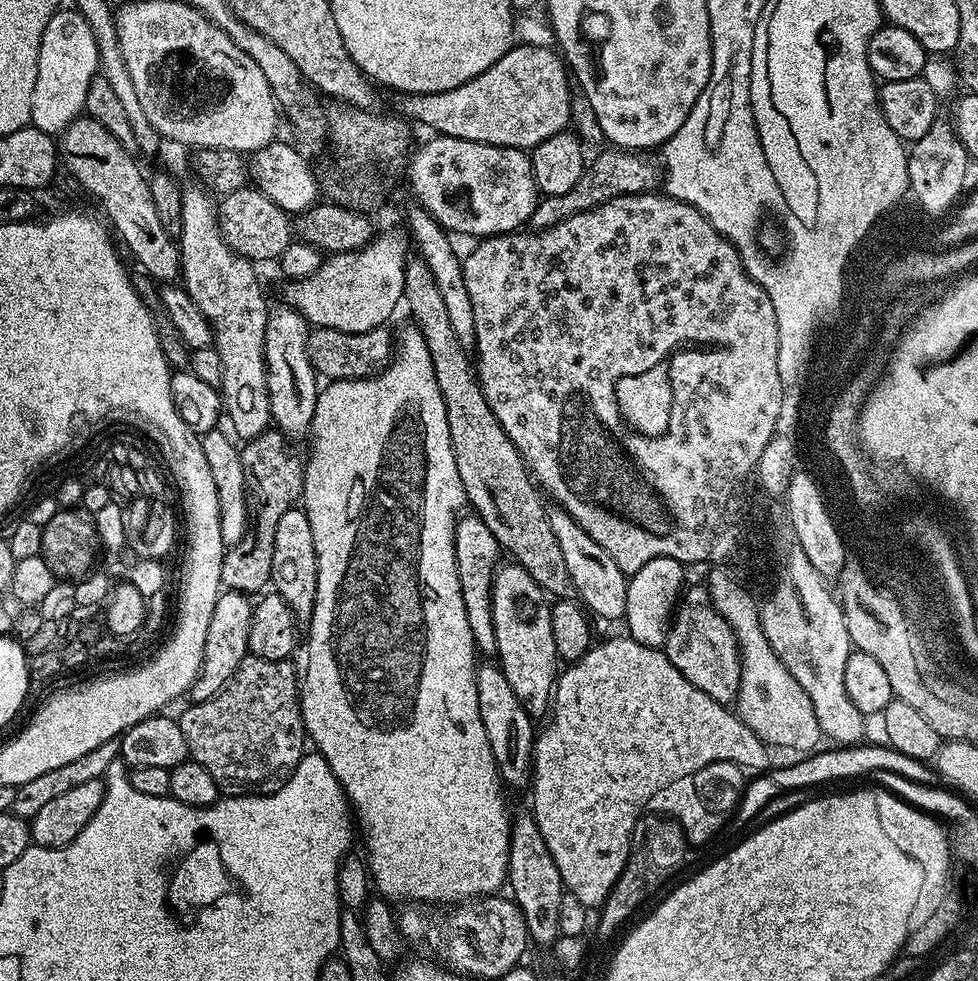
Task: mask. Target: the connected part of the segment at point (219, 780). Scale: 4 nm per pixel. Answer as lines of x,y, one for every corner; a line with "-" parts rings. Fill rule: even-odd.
249,654
240,663
238,670
234,670
234,674
222,686
222,690
218,690
218,694
214,694
214,698
206,698
206,702
198,702
197,704
189,703
187,705
188,709
182,714
179,713
178,719
182,726
182,734
186,734
189,757
199,762
206,770
210,770
210,778
214,778
214,782
220,787
224,796
269,796
270,793
278,791
287,782
290,774
298,766
298,762
304,757
306,733
304,731
304,719
300,713
298,668
295,668
292,663
291,659
267,660

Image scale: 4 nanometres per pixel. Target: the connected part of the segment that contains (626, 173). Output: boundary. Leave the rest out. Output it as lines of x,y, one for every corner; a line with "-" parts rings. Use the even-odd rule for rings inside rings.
615,146
602,151
590,160
585,167
582,178
574,182
573,188
566,194
540,196
530,221
533,229
558,226
558,222
567,216
582,214
591,208
602,206
619,196
635,196
641,192
653,191
662,180
662,164
659,159
651,160
651,155
640,150
621,150

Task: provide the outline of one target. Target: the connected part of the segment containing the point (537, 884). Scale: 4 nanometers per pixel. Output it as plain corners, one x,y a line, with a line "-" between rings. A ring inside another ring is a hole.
525,814
524,817
513,819
512,838
510,840
510,850
508,851
508,879
507,887
512,887
510,891
511,899
515,900
516,905
522,910
524,921
528,923
528,938
533,945
545,944
551,946
560,939
560,927
558,926
558,909
562,906
562,898
566,895
566,889
562,882
562,874
558,874
558,866
546,846
546,838
542,834
535,819
531,815

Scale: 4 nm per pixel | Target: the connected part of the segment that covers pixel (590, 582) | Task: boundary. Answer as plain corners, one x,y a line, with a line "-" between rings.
552,506
547,511
550,527
554,530
555,538
558,538
563,560
569,570
570,581
574,582
574,586
577,588
579,603
593,617
621,619
626,610
629,577
618,566
618,562
614,562
614,558
610,558
610,554
606,550
602,550
602,546
598,546
598,542
594,542
594,538
590,538
590,534
586,534
586,530
582,530
582,526
578,526
578,522
574,522
574,518
570,518
570,514
565,508

